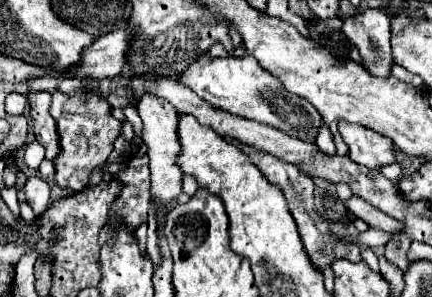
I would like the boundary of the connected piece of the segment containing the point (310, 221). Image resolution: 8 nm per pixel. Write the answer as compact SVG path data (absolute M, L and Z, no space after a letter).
M227 137L227 143L233 143L235 147L239 147L241 151L245 151L245 155L249 155L249 159L263 171L263 175L267 175L267 179L275 185L279 185L285 193L285 199L289 203L289 209L291 209L291 215L299 227L299 235L301 235L301 241L305 245L305 251L309 253L313 265L317 269L325 269L329 267L333 261L337 259L343 259L343 257L349 257L349 261L353 263L359 263L361 261L361 253L359 253L359 247L355 243L337 243L337 235L331 233L329 229L329 221L323 217L323 213L317 209L315 205L315 181L311 177L305 177L293 163L287 163L271 153L265 153L265 151L259 151L255 147L249 147L233 137Z

